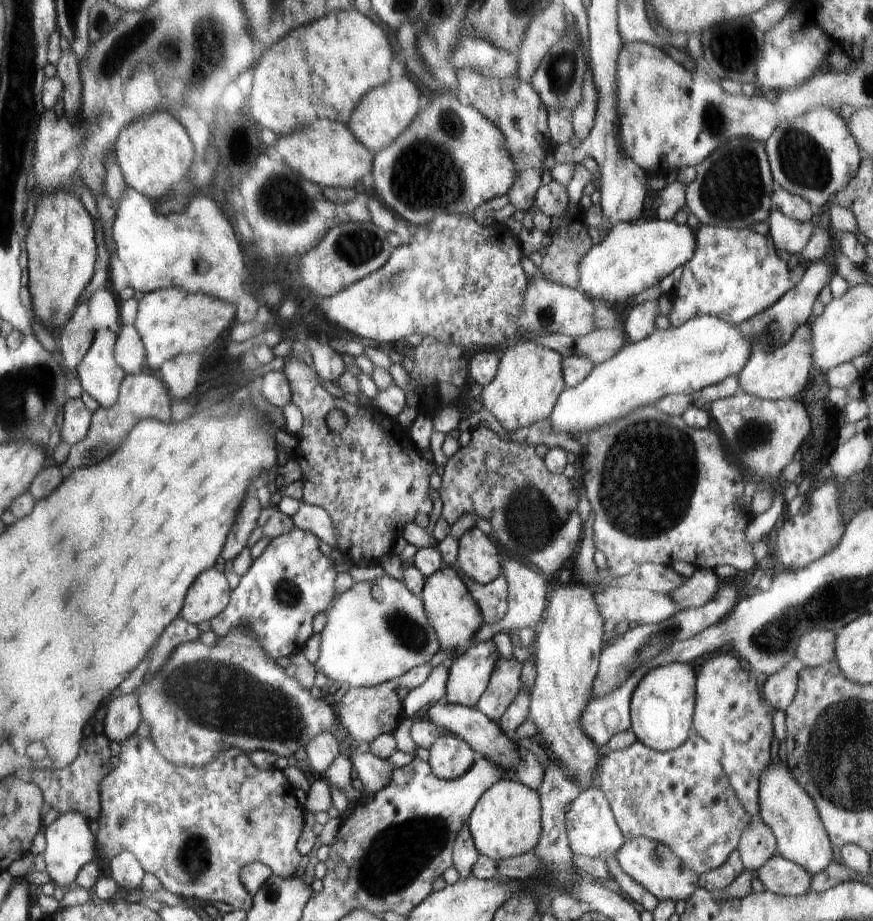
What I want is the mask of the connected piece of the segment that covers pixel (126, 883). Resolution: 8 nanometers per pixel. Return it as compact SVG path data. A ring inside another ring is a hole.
M128 851L117 854L109 862L109 874L124 892L139 889L144 873L138 859Z

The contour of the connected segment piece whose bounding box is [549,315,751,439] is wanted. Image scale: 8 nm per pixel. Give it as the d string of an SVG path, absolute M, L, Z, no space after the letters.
M712 315L696 316L678 328L656 329L648 338L628 343L628 346L624 346L612 358L595 364L592 372L576 386L565 388L557 398L549 416L550 427L555 433L567 433L572 438L578 439L584 432L590 434L596 428L604 428L642 406L656 404L660 398L666 398L671 394L691 395L722 382L726 377L737 376L750 358L750 342L751 340L742 336L739 327Z

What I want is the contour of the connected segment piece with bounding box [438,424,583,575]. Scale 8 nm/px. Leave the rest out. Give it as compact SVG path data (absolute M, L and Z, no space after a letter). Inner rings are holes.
M480 424L471 429L470 443L460 447L452 457L448 457L440 475L440 516L450 526L464 514L476 514L490 522L492 536L500 542L504 552L518 562L530 565L541 573L553 575L557 575L569 564L582 534L578 490L574 482L563 474L552 474L533 446L510 439L502 440L496 432Z

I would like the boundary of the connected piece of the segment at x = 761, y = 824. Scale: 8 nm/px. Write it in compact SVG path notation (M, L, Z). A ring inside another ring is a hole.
M759 814L752 817L752 822L740 836L740 842L737 848L740 852L742 864L745 870L756 872L761 866L764 866L766 860L770 860L777 852L777 839L774 833Z

